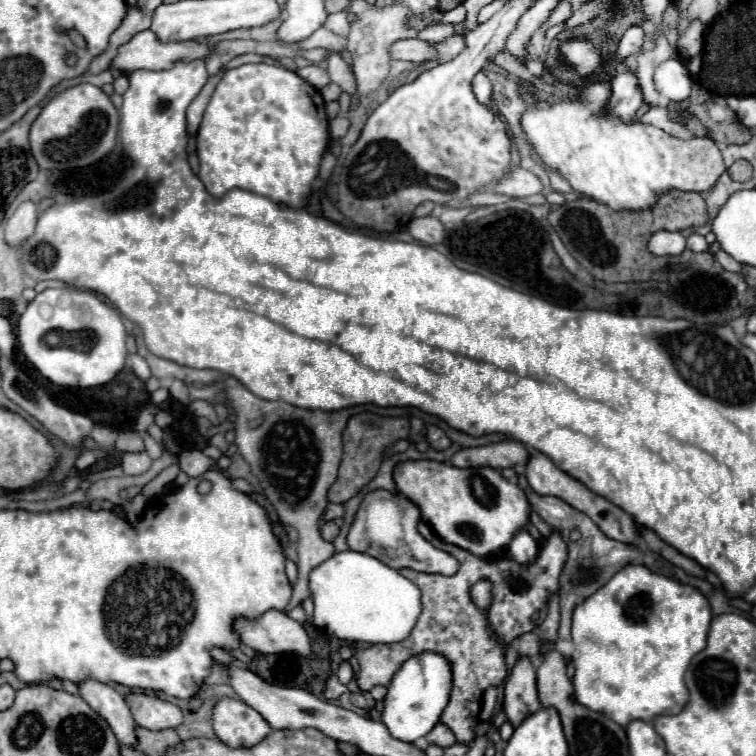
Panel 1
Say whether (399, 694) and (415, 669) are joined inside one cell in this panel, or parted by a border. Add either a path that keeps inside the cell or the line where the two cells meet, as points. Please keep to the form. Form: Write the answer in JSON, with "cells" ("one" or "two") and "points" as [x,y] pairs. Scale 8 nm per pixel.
{"cells":"one","points":[[407,682]]}

